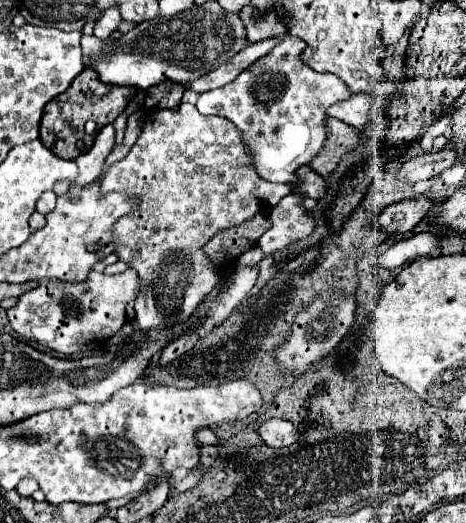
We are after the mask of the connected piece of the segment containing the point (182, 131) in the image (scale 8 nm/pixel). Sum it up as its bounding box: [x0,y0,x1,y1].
[101,103,297,329]

